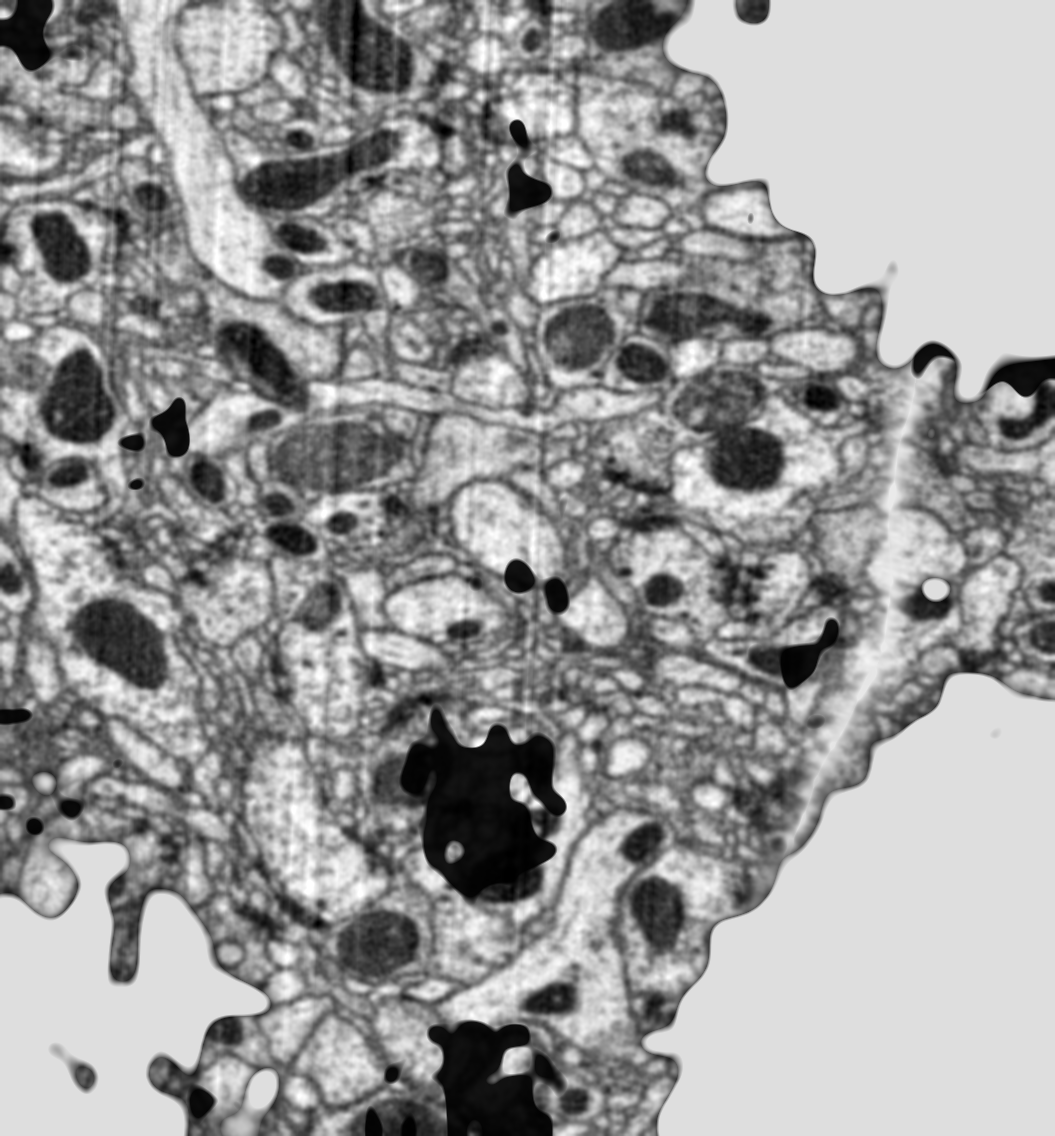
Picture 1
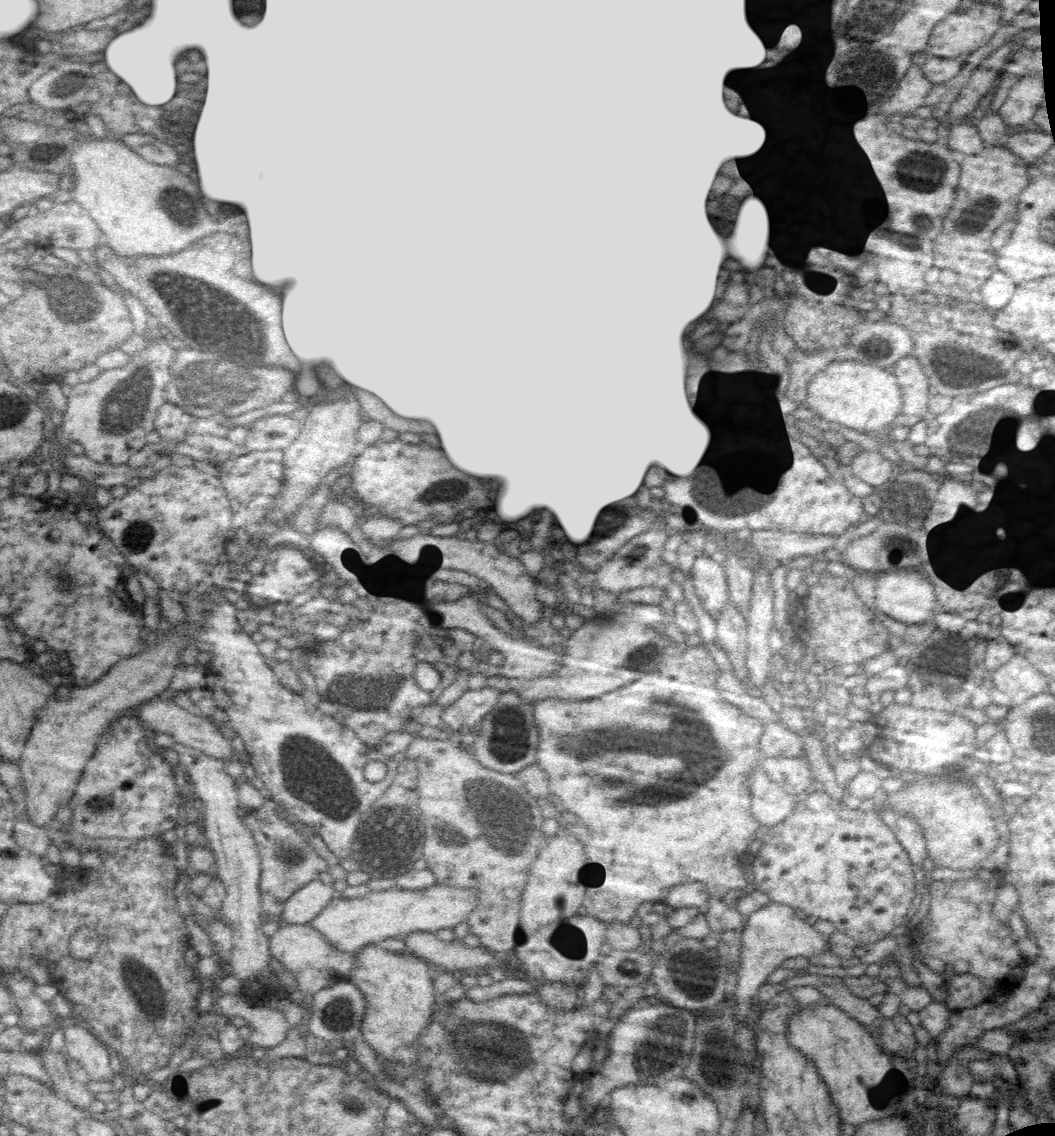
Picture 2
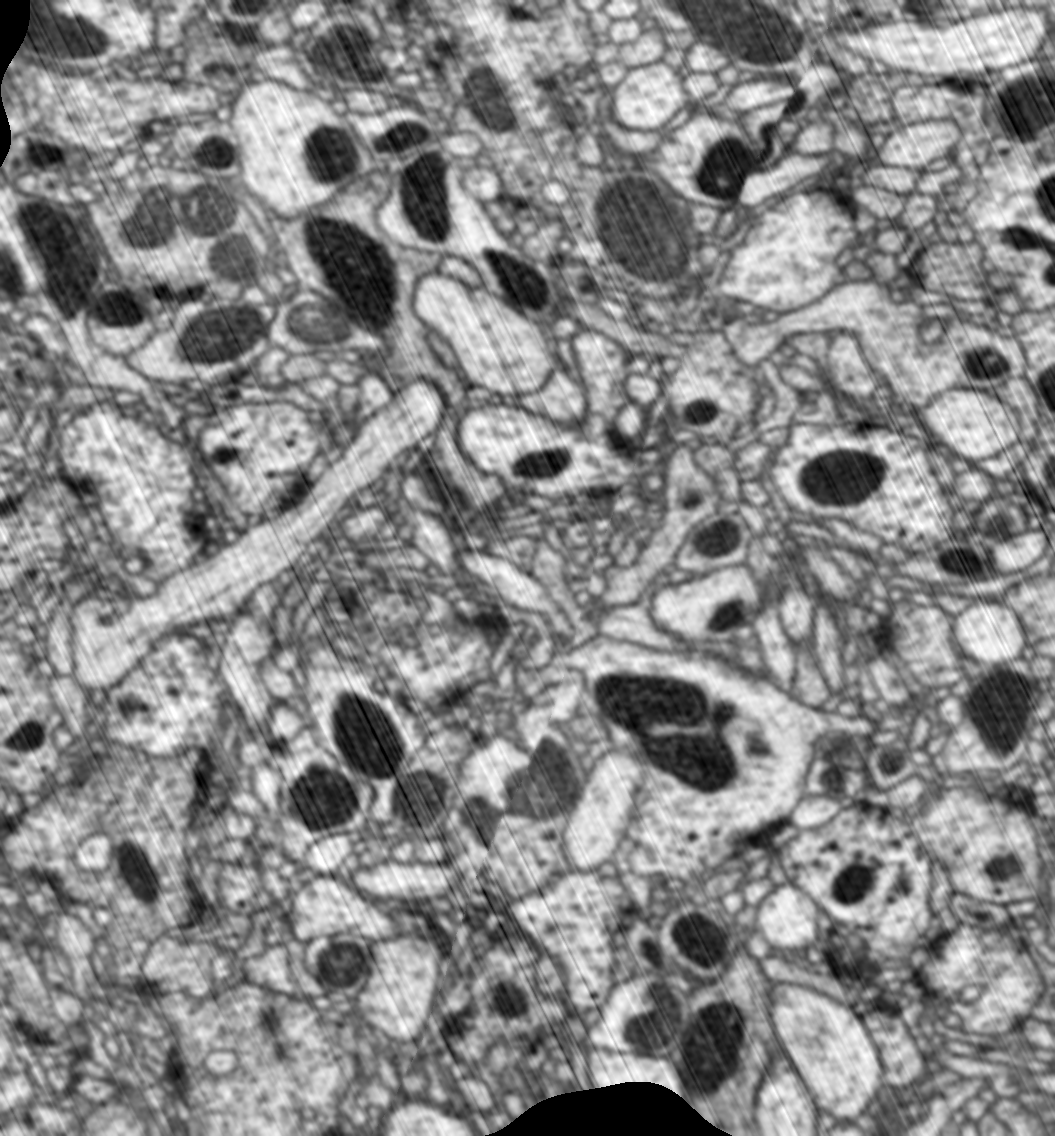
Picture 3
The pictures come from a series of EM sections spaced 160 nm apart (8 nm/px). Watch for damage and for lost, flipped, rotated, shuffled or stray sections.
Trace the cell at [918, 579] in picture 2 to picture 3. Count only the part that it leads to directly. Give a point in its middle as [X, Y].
[987, 632]

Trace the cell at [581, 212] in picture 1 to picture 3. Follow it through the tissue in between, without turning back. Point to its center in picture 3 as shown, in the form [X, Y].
[649, 49]

